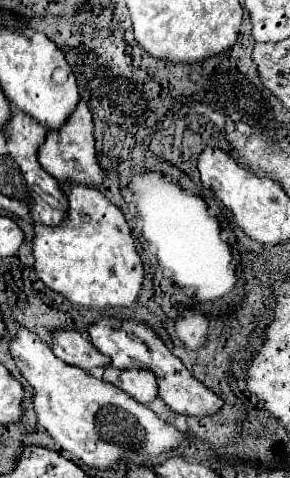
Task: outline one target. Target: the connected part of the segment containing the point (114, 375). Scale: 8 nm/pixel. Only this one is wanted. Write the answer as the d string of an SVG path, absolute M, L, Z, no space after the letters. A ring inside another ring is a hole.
M106 367L104 369L104 381L116 385L118 389L126 391L130 397L136 401L150 405L158 397L158 383L152 371L146 369L116 369L116 367Z

